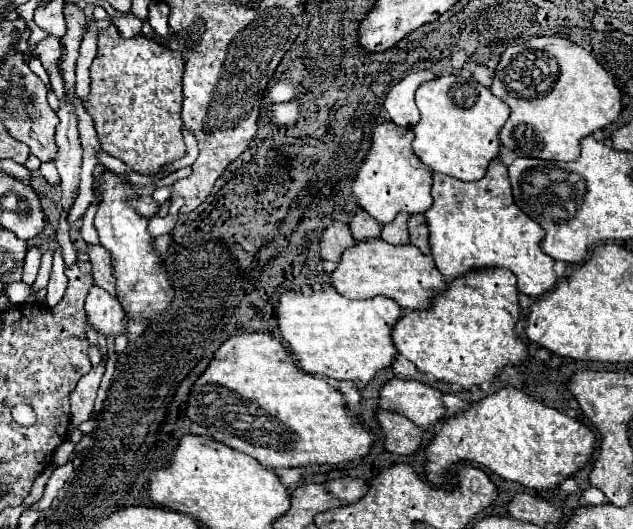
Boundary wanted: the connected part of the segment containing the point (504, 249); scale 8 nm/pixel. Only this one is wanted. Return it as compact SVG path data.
M493 160L491 168L487 170L487 176L477 182L463 182L455 180L445 174L433 174L433 206L425 212L427 224L429 224L429 242L431 242L431 256L437 264L437 270L447 278L455 280L459 276L465 276L473 270L483 268L507 268L517 276L519 292L527 296L543 296L557 284L557 274L553 270L555 260L549 258L541 250L541 240L545 238L545 230L533 222L529 216L525 216L513 202L511 186L507 178L507 168L501 164L501 160Z

